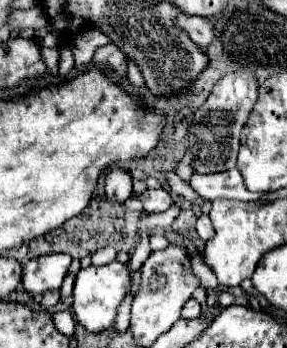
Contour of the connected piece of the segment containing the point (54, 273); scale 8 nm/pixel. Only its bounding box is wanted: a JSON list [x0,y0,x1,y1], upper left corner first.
[23,253,71,299]

